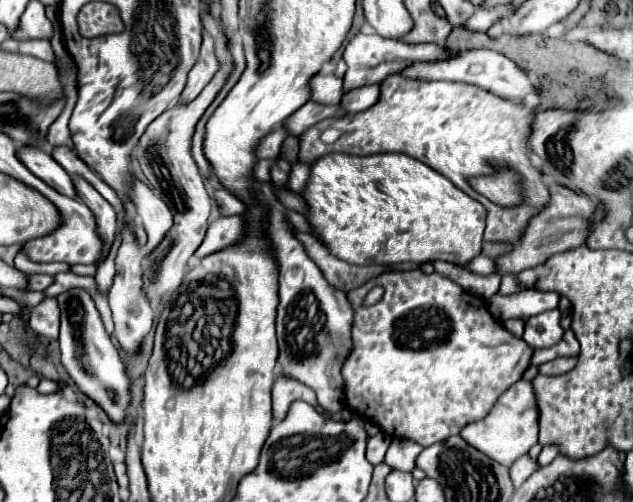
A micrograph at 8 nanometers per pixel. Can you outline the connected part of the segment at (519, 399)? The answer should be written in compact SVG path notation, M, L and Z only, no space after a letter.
M518 380L498 398L486 418L462 428L460 436L482 454L488 454L488 458L500 462L502 466L512 466L516 458L524 456L538 442L538 406L532 382Z

